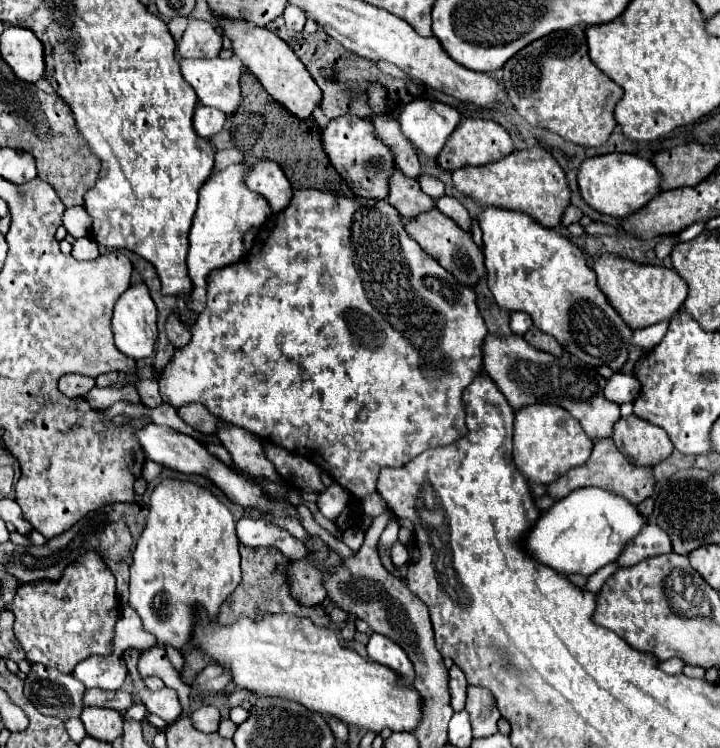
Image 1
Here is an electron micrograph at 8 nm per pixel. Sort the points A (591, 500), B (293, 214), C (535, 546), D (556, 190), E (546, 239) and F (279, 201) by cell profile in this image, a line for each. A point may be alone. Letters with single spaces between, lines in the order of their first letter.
A C
B
D
E
F

